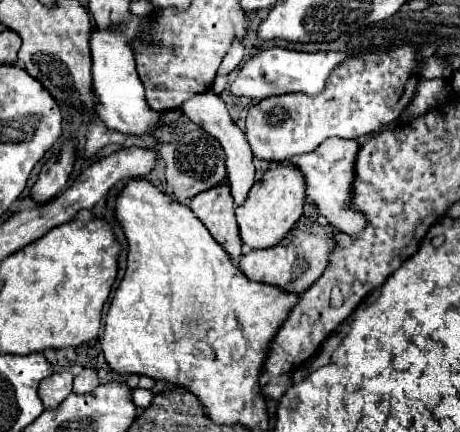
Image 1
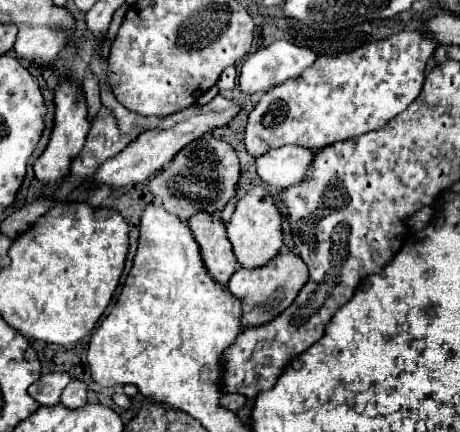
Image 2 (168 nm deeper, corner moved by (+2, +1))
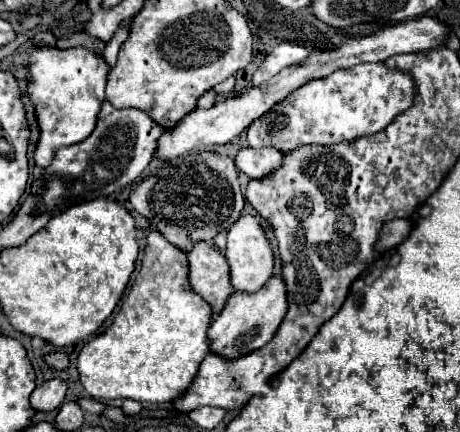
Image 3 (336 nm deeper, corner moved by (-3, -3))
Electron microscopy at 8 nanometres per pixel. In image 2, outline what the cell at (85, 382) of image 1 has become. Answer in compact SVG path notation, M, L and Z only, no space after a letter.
M73 380L61 394L61 404L67 408L81 408L87 402L87 384L83 380Z

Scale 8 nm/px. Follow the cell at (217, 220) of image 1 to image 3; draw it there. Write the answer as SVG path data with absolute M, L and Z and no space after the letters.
M198 242L188 254L188 266L190 290L200 294L214 314L220 314L232 294L226 258L210 242Z

